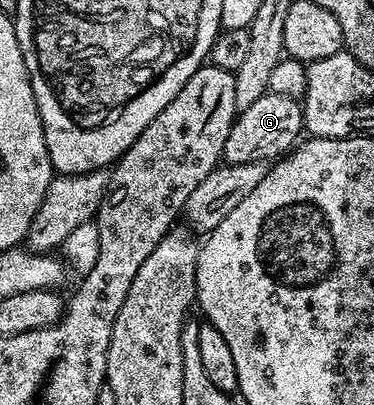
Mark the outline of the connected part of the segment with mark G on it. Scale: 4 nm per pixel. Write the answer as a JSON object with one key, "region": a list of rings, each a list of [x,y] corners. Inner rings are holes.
{"region":[[[267,91],[251,107],[238,112],[227,135],[223,157],[229,165],[268,162],[269,157],[277,159],[290,152],[298,144],[300,133],[303,133],[302,106],[290,97]]]}

